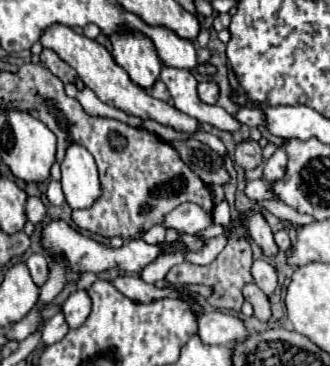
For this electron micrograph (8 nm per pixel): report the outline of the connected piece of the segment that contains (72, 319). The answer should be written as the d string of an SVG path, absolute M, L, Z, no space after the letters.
M82 289L74 291L74 293L64 301L62 313L64 313L66 323L68 323L70 329L80 327L80 325L88 319L88 315L90 315L90 297L88 297L88 293L82 291Z

